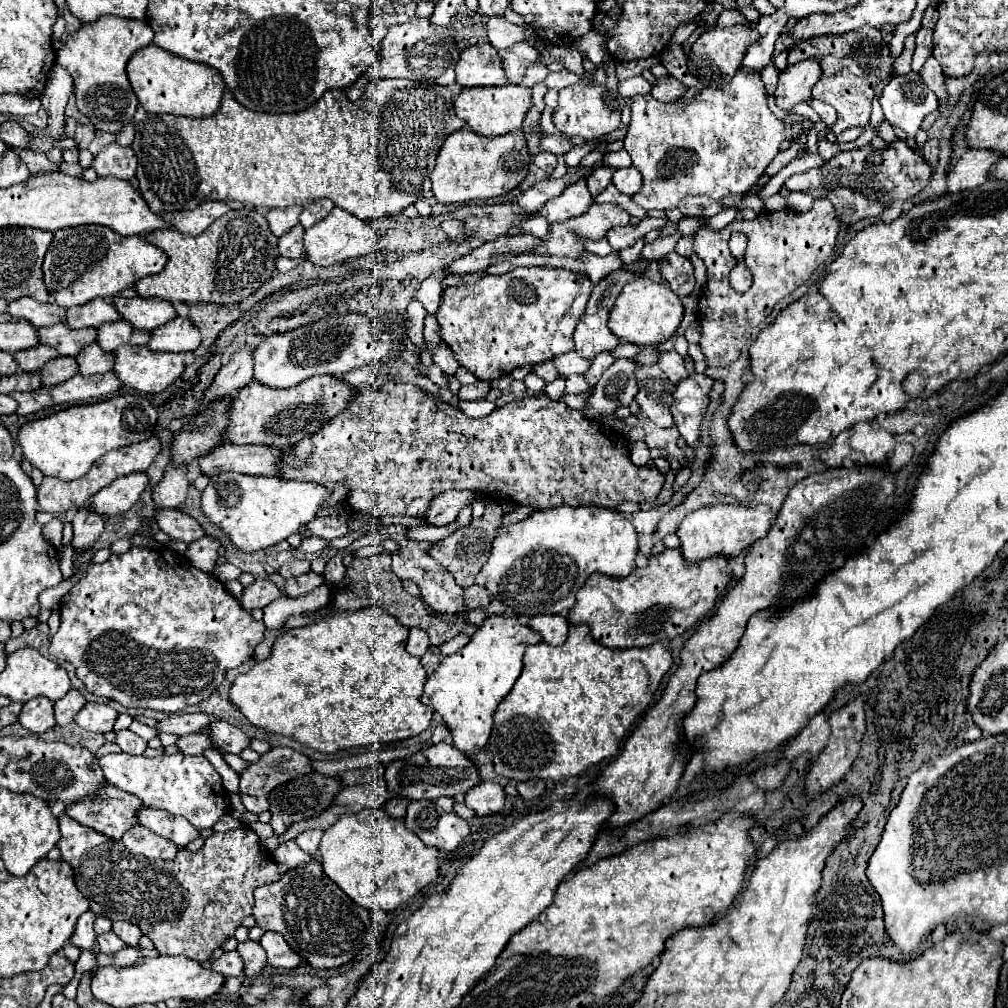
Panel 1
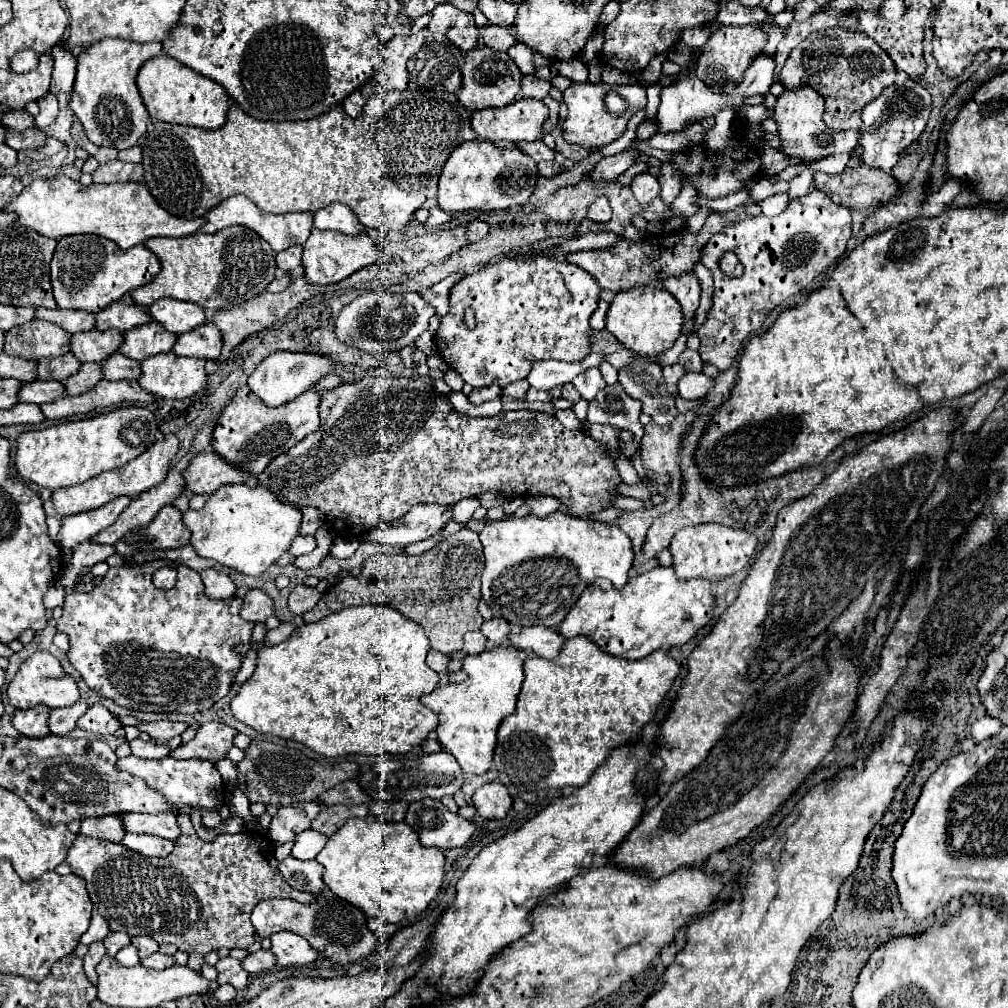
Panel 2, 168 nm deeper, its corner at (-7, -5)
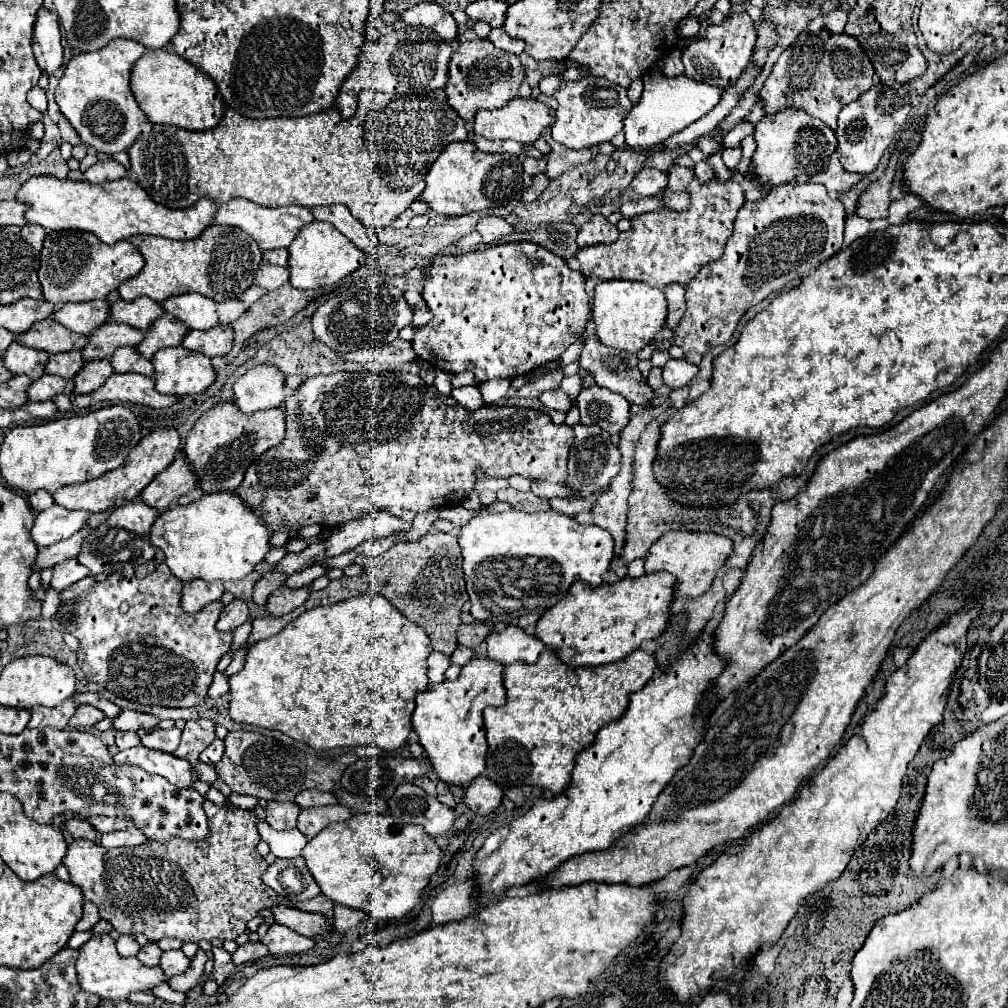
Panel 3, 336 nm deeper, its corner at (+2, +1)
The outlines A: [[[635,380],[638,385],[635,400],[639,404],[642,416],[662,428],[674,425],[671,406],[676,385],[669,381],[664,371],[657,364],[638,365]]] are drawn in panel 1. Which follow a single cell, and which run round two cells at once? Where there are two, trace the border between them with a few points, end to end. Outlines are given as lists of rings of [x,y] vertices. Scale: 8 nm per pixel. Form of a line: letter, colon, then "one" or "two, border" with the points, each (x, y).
A: one

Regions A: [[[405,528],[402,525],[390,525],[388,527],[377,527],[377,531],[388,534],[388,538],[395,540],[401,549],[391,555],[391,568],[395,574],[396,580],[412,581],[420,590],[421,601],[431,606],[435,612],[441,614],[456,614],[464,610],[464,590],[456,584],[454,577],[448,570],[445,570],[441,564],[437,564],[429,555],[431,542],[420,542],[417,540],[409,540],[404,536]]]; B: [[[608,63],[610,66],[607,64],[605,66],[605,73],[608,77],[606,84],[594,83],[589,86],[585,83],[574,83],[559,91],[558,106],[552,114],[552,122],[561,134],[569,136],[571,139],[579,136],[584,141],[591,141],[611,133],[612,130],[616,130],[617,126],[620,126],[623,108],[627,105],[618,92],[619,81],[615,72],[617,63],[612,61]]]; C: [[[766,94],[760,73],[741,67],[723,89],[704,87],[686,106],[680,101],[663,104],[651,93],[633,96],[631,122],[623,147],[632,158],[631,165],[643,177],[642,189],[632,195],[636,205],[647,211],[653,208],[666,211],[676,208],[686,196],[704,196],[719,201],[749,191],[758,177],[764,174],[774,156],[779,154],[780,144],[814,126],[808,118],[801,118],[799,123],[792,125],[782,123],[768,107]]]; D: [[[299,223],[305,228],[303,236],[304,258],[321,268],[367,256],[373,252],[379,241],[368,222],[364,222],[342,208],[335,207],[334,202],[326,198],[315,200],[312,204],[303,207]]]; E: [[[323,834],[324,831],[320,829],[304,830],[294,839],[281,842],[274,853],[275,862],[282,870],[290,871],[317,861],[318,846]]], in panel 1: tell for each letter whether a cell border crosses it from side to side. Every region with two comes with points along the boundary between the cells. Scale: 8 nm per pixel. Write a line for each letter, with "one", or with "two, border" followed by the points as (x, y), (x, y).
A: one
B: one
C: one
D: two, border (334, 206), (322, 219), (305, 229)
E: two, border (293, 839), (304, 851), (312, 853), (317, 857)

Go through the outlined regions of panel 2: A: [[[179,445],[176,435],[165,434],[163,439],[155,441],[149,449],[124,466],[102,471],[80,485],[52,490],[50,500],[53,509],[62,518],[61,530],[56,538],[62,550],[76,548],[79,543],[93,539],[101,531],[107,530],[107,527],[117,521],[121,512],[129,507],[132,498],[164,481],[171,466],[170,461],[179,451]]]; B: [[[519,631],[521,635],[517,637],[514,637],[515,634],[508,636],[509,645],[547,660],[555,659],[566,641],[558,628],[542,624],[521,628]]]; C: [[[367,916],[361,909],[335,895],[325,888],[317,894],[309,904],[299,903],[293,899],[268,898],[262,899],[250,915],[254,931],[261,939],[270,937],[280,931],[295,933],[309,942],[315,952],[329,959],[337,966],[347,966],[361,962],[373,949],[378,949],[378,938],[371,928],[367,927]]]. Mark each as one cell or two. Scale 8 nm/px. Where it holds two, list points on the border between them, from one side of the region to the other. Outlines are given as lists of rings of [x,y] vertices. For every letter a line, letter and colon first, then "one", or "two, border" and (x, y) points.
A: two, border (131, 498), (127, 494), (121, 494), (96, 508), (68, 514), (62, 518)
B: one
C: one

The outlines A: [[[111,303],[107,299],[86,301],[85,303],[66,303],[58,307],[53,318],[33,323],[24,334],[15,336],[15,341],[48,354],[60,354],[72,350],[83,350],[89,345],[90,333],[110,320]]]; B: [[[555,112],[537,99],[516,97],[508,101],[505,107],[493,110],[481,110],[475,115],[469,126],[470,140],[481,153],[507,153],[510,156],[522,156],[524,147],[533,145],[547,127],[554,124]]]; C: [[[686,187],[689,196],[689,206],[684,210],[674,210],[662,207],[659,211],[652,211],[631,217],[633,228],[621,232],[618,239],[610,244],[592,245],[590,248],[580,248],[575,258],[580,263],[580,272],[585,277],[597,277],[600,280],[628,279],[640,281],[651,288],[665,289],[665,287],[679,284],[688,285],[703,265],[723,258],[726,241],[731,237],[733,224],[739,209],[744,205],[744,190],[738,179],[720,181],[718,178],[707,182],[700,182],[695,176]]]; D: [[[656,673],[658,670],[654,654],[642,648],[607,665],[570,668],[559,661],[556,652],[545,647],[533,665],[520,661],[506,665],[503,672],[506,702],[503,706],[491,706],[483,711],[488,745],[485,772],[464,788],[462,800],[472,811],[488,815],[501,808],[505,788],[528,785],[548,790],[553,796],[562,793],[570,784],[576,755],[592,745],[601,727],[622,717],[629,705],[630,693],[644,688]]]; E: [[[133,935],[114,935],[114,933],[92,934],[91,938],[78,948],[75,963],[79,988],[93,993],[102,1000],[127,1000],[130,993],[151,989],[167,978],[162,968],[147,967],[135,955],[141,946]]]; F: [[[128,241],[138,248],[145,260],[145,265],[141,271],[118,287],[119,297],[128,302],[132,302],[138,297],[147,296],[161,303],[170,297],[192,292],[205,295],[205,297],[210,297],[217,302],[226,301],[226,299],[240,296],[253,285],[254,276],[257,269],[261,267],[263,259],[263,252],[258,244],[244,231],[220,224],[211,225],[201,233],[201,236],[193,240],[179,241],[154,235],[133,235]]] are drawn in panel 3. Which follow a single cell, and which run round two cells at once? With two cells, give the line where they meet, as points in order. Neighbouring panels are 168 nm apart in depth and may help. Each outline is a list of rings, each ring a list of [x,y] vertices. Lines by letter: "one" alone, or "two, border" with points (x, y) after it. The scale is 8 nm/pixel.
A: two, border (53, 317), (67, 328), (89, 335)
B: two, border (472, 134), (476, 133), (491, 139), (510, 138), (525, 145)
C: one
D: two, border (484, 775), (494, 783), (503, 791)
E: two, border (116, 935), (114, 940), (117, 951), (123, 955), (134, 956)
F: one

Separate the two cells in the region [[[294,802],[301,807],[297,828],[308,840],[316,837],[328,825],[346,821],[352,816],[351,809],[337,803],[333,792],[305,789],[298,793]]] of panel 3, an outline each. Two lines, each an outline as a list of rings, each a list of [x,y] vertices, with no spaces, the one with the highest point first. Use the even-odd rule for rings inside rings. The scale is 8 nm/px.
[[[305,789],[298,793],[298,796],[294,798],[294,802],[296,802],[301,809],[307,809],[309,807],[332,805],[335,804],[336,800],[333,792],[327,793],[314,789]]]
[[[337,801],[335,804],[323,807],[309,807],[301,809],[298,814],[297,828],[309,840],[316,837],[328,825],[346,821],[350,816],[352,816],[351,809],[338,804]]]

